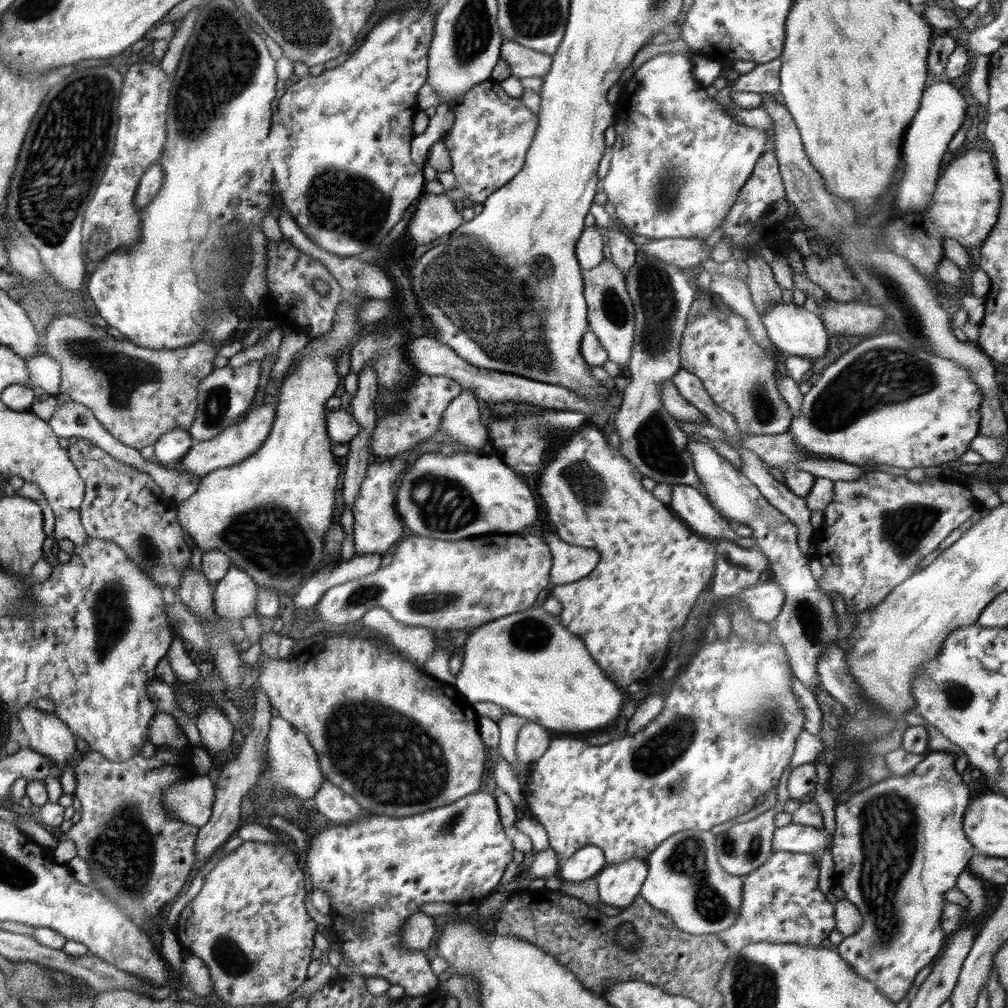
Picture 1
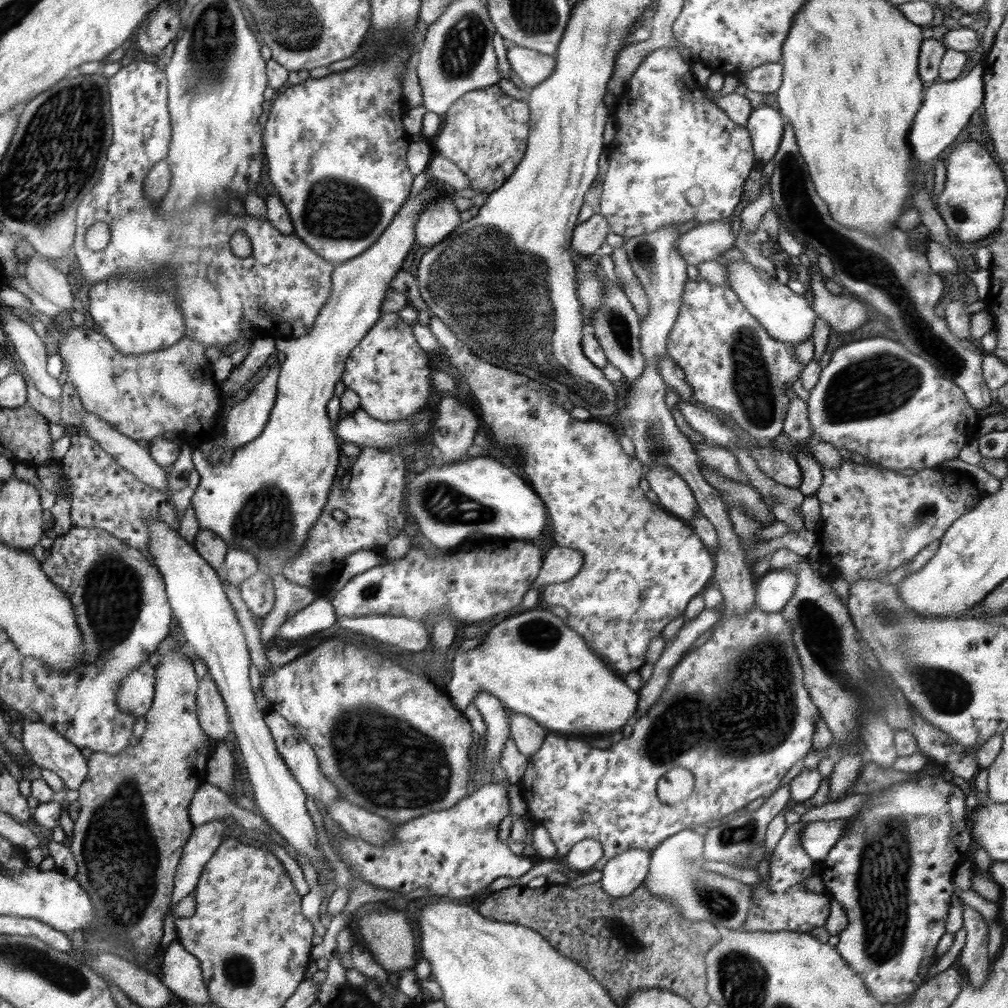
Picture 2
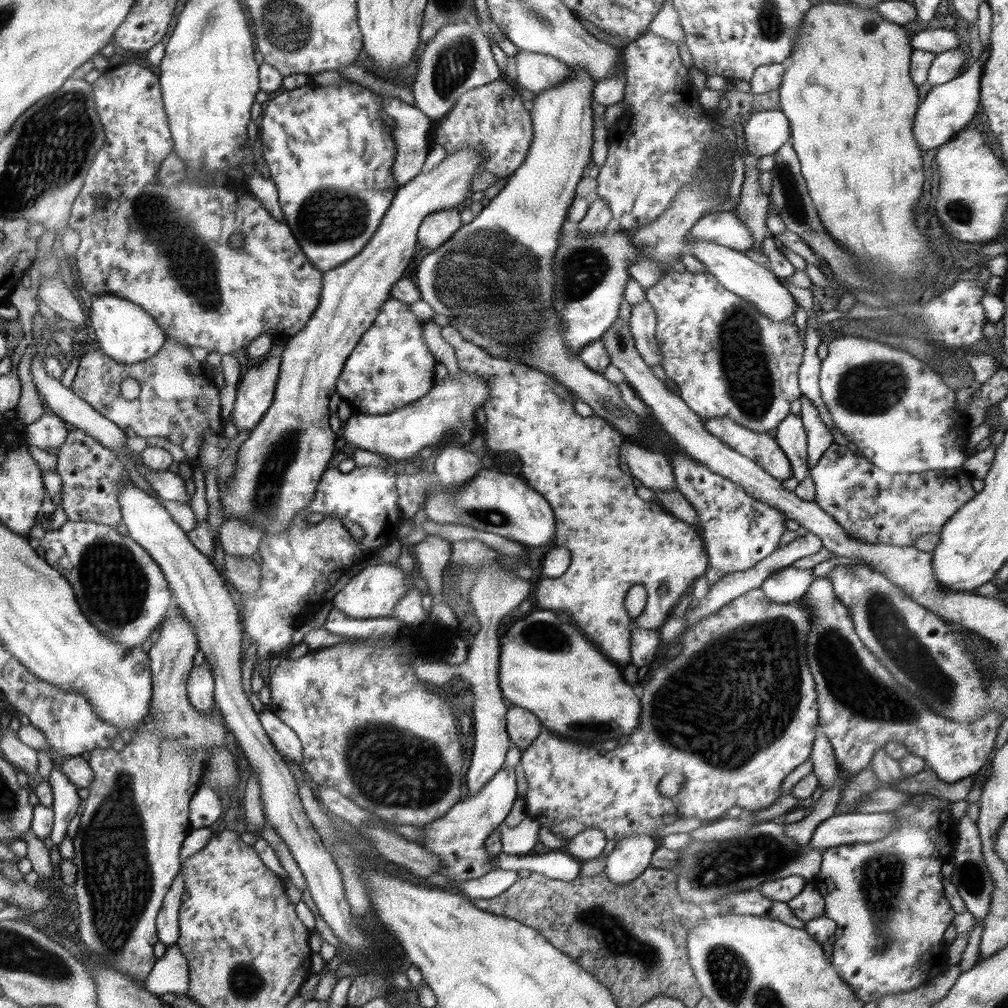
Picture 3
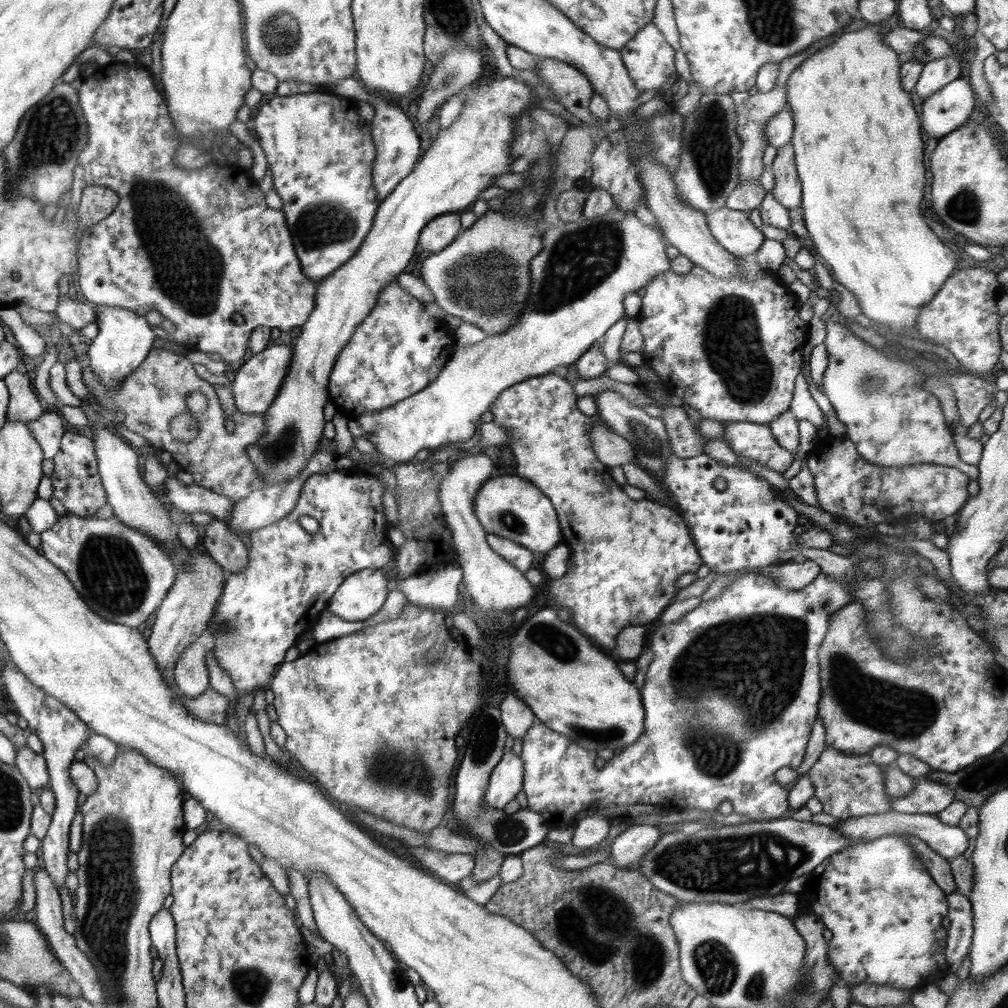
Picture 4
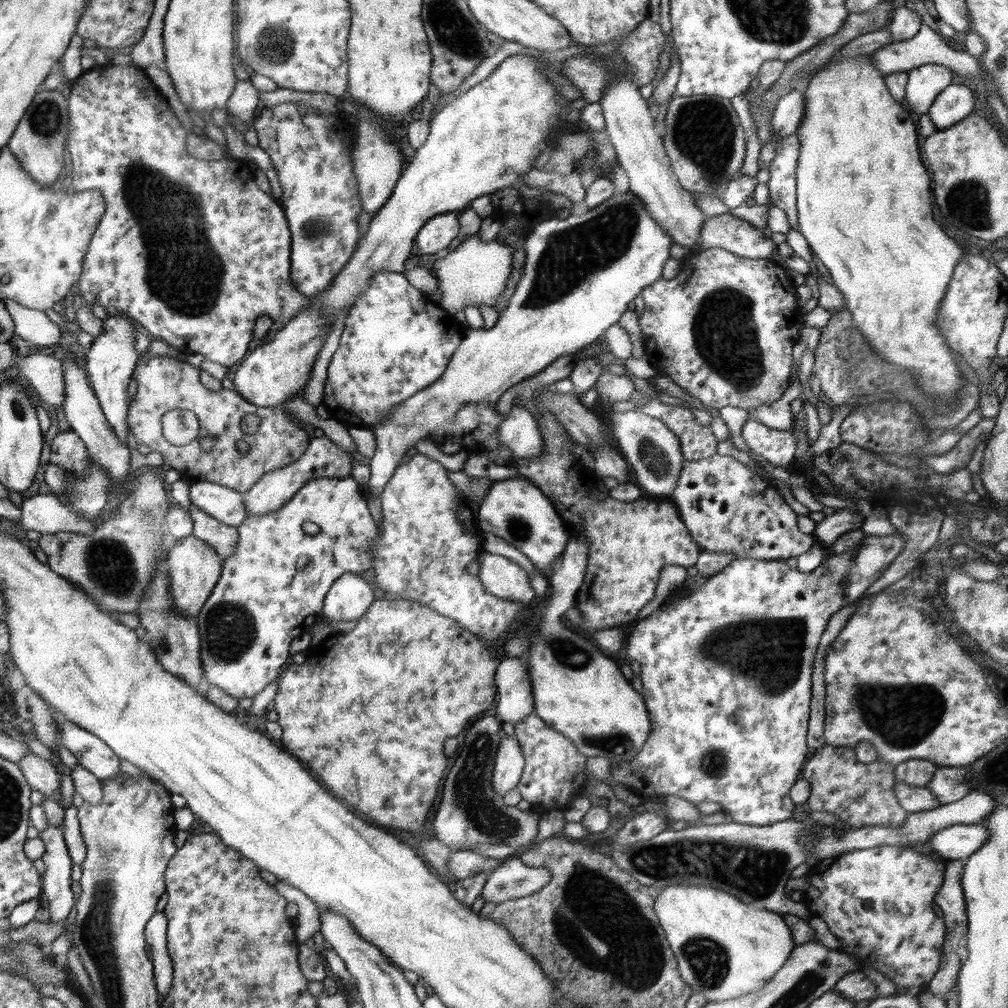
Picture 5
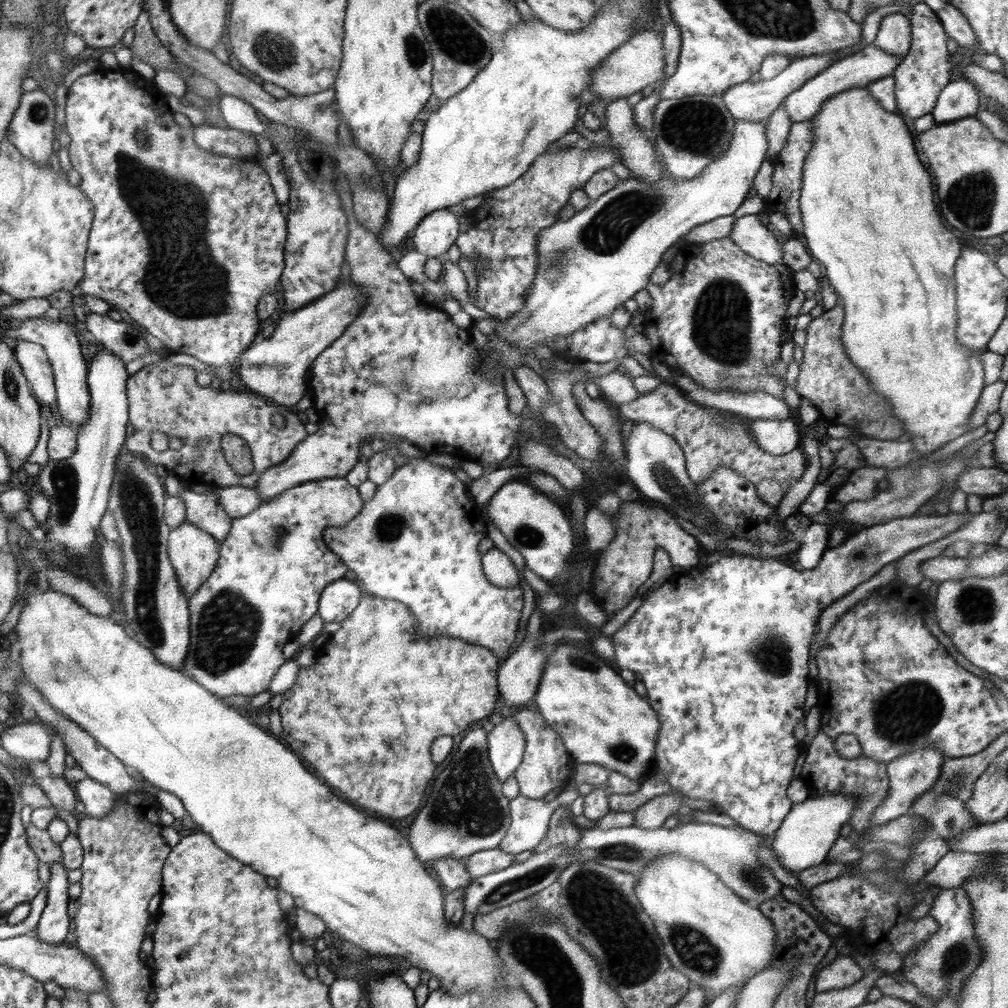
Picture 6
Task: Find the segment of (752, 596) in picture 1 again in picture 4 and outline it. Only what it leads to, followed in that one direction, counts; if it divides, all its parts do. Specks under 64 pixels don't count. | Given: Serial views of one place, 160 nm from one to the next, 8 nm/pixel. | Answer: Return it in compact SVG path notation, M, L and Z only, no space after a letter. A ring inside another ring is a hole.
M808 559L802 563L784 562L779 565L768 565L760 568L762 574L773 578L777 586L783 586L788 590L797 591L815 582L815 578L821 573L821 568L813 560Z

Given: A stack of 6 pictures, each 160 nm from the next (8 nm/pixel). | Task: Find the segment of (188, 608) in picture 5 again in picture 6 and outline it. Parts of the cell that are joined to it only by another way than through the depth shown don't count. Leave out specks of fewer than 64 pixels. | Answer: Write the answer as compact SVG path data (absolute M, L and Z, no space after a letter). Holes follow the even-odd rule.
M182 523L178 528L169 530L167 553L174 567L181 591L190 598L204 584L216 568L219 557L219 544L208 532L202 531L190 523Z

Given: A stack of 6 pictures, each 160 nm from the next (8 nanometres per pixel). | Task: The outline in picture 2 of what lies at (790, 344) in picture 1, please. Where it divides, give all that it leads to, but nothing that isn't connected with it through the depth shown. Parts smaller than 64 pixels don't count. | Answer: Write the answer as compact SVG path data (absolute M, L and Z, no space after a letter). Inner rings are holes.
M744 260L720 266L728 272L730 290L738 295L746 311L758 320L774 340L795 346L811 338L817 315L811 308L809 297L796 294L787 285L778 283L777 279L770 278L766 272Z

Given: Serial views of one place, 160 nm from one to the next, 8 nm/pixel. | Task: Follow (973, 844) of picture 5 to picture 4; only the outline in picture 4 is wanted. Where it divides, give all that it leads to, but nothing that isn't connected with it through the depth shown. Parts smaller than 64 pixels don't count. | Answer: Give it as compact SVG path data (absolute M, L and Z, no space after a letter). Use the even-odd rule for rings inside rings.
M890 811L887 813L864 815L859 817L842 819L834 825L843 836L851 838L851 840L876 840L883 837L891 837L893 834L913 834L923 840L932 850L935 850L943 858L956 858L963 854L968 848L968 836L958 826L950 826L944 824L931 814L904 814L901 812Z

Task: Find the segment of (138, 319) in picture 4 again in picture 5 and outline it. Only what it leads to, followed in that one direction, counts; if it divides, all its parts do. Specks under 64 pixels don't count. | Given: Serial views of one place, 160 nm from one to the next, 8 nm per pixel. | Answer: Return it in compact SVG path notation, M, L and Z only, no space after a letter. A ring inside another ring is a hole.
M108 316L103 322L102 334L94 339L87 353L85 371L92 390L94 390L94 395L102 407L104 416L116 433L116 438L122 444L128 445L133 443L127 423L132 401L128 393L128 385L140 357L135 349L135 334L137 331L124 316Z

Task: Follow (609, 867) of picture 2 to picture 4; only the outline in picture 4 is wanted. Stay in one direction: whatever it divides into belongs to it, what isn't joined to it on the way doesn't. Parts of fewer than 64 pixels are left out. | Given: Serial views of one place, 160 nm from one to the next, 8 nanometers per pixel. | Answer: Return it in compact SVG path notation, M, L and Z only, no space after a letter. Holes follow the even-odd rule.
M636 824L628 827L609 846L609 863L618 869L638 865L640 859L654 848L661 835L657 826Z

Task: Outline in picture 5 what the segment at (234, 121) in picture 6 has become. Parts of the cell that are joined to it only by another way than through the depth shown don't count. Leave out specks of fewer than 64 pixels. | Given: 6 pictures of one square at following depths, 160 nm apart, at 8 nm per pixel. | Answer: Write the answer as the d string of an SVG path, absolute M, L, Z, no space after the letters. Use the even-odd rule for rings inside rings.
M238 80L232 96L229 96L227 110L233 116L242 120L242 124L255 120L256 108L260 102L257 88L248 80Z

